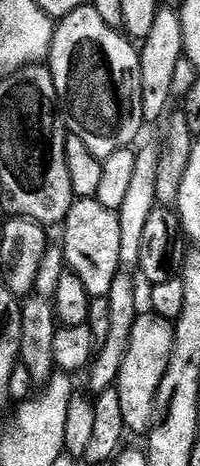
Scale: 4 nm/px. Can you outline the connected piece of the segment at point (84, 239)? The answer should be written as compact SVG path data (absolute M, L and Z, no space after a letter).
M83 198L75 201L69 217L64 223L66 235L62 246L66 249L69 269L84 284L91 299L105 298L113 286L113 280L123 265L122 261L122 220L115 211L104 208L97 198Z

